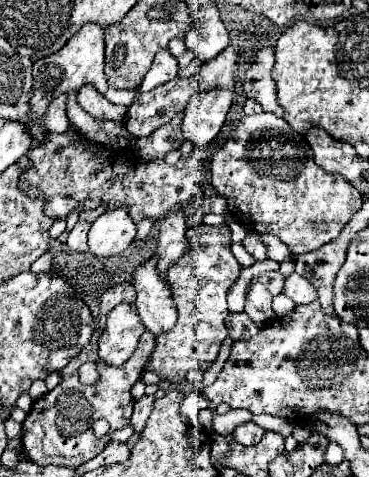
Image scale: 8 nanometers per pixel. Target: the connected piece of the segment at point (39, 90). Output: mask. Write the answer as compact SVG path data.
M86 23L82 29L56 53L34 61L34 91L30 97L32 107L36 109L36 115L42 115L48 101L62 95L80 89L82 85L94 85L102 95L112 99L112 91L106 85L106 75L104 75L104 27L98 23Z

